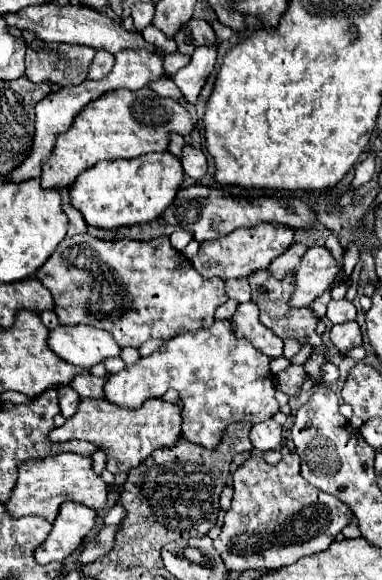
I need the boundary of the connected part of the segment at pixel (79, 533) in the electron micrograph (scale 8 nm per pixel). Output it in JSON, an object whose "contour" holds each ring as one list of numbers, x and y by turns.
{"contour":[[66,502,60,506,58,518,46,542,34,552,38,564,64,560,76,552,82,540,90,534,96,524,96,512,78,502]]}

